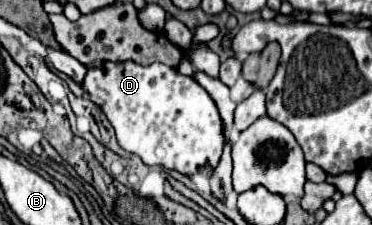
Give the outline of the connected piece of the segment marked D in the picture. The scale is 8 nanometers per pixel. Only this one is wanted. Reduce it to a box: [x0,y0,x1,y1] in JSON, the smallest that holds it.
[82,61,226,177]

